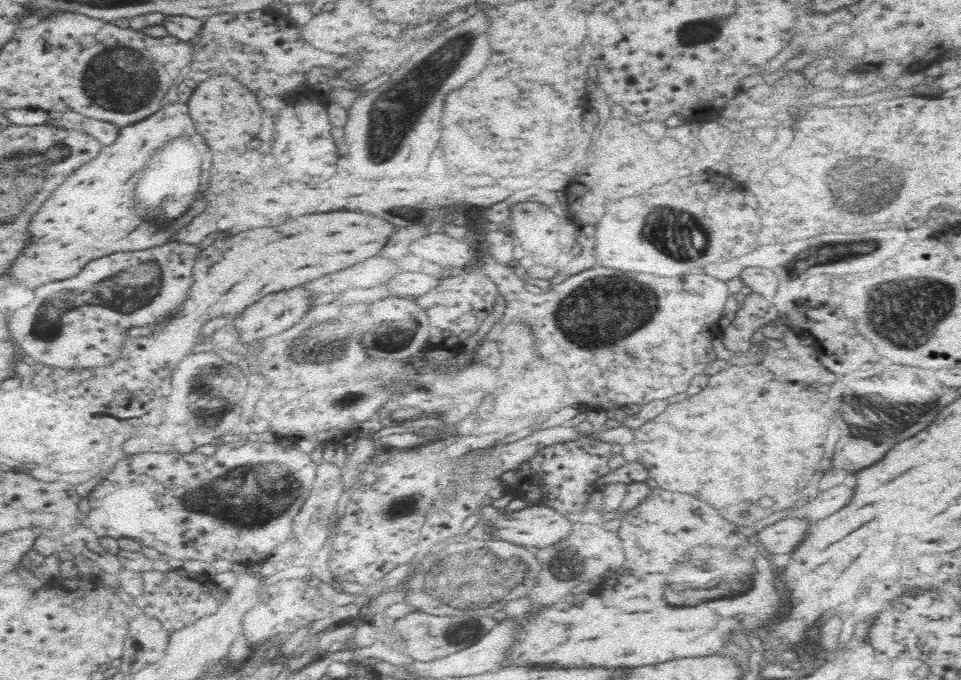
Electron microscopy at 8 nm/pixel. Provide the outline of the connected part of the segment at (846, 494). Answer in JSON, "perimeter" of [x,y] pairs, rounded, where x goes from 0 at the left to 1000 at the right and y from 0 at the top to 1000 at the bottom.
{"perimeter":[[[878,712],[878,715],[870,715],[870,718],[864,718],[860,724],[853,724],[853,729],[845,738],[841,738],[839,744],[830,747],[826,756],[828,762],[841,762],[841,765],[853,765],[857,759],[862,759],[864,753],[870,753],[874,750],[876,744],[882,741],[884,735],[884,718]]]}

